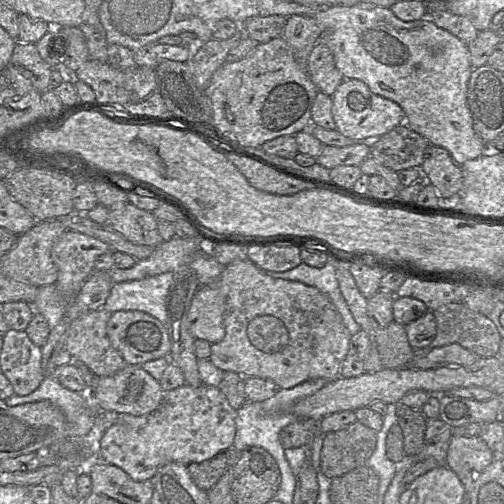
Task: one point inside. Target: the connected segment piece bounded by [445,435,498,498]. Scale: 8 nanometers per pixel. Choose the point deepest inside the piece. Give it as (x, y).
(467, 457)

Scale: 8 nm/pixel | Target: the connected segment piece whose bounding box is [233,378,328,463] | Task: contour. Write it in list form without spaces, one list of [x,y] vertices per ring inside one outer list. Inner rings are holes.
[[[317,378],[307,380],[289,389],[278,389],[277,393],[264,401],[249,402],[246,401],[243,406],[237,410],[236,416],[236,434],[234,438],[233,447],[238,451],[243,451],[252,446],[259,446],[266,449],[278,462],[281,459],[281,453],[284,453],[279,438],[280,431],[287,425],[299,420],[295,414],[292,413],[293,404],[307,396],[310,396],[320,390],[328,383],[324,378]]]

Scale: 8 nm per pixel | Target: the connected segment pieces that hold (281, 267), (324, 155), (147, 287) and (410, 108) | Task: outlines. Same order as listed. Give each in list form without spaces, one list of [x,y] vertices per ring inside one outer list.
[[[292,243],[260,246],[254,245],[247,248],[247,257],[260,270],[285,272],[302,263],[301,247]]]
[[[357,142],[345,147],[324,146],[316,163],[328,170],[338,166],[359,166],[370,155],[369,142]]]
[[[165,272],[114,284],[103,308],[110,313],[142,311],[165,325],[168,316],[167,296],[173,280],[174,272]]]
[[[333,5],[320,9],[318,12],[316,12],[313,18],[320,28],[320,41],[324,42],[331,50],[335,67],[339,70],[344,79],[360,80],[364,82],[374,94],[397,103],[405,113],[404,124],[411,130],[424,137],[428,141],[429,145],[434,145],[446,149],[450,153],[454,162],[459,166],[462,166],[468,160],[477,159],[487,152],[487,145],[475,133],[473,129],[473,119],[467,103],[468,82],[472,74],[473,67],[471,65],[469,48],[459,38],[450,32],[437,27],[432,20],[428,19],[427,15],[425,15],[420,20],[404,22],[397,18],[390,10],[390,8],[380,6],[372,9],[363,9],[356,5]]]

